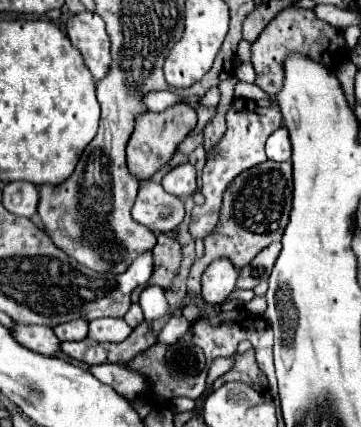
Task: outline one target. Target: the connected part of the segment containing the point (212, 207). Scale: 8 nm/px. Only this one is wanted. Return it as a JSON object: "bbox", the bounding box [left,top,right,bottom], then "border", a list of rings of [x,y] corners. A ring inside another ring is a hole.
{"bbox":[188,99,282,241],"border":[[[234,99],[232,101],[232,107],[226,115],[226,133],[216,143],[218,155],[212,159],[206,155],[206,165],[202,171],[202,189],[200,189],[206,197],[206,203],[192,209],[192,221],[188,227],[194,241],[198,241],[198,239],[204,241],[214,231],[214,227],[218,223],[218,215],[220,215],[222,197],[224,197],[224,191],[230,185],[230,181],[234,177],[238,177],[240,173],[244,173],[246,169],[256,167],[268,159],[264,153],[264,143],[270,137],[270,133],[274,133],[280,125],[282,125],[280,109],[256,107],[252,99]]]}

